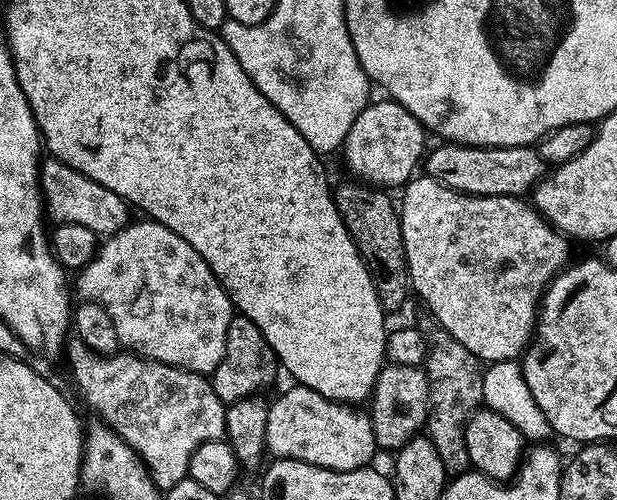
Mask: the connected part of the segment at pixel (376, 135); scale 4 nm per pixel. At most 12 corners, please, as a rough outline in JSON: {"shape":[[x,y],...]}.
{"shape":[[391,97],[369,102],[342,154],[357,180],[403,188],[429,132]]}

